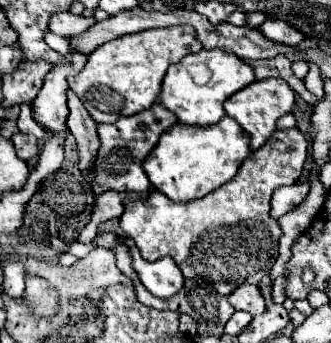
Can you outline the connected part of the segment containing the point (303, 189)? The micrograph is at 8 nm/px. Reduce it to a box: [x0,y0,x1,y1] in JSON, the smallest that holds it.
[272,181,310,219]

